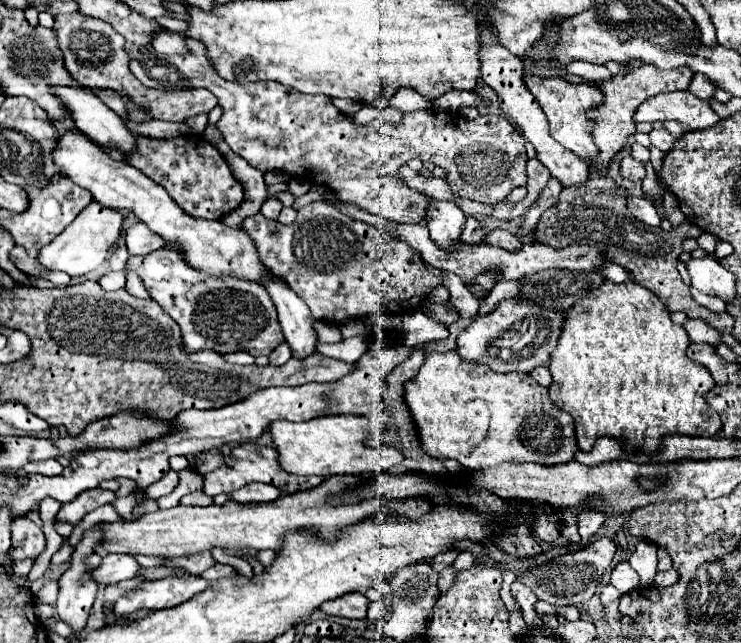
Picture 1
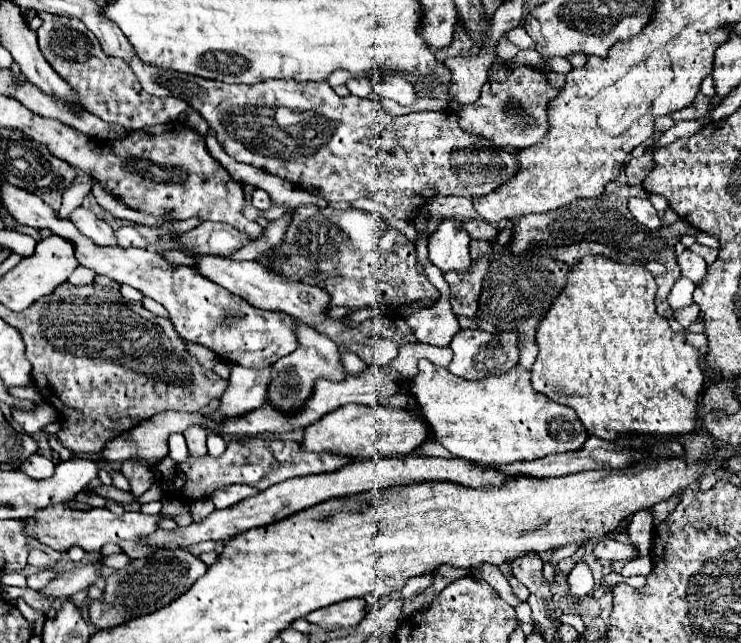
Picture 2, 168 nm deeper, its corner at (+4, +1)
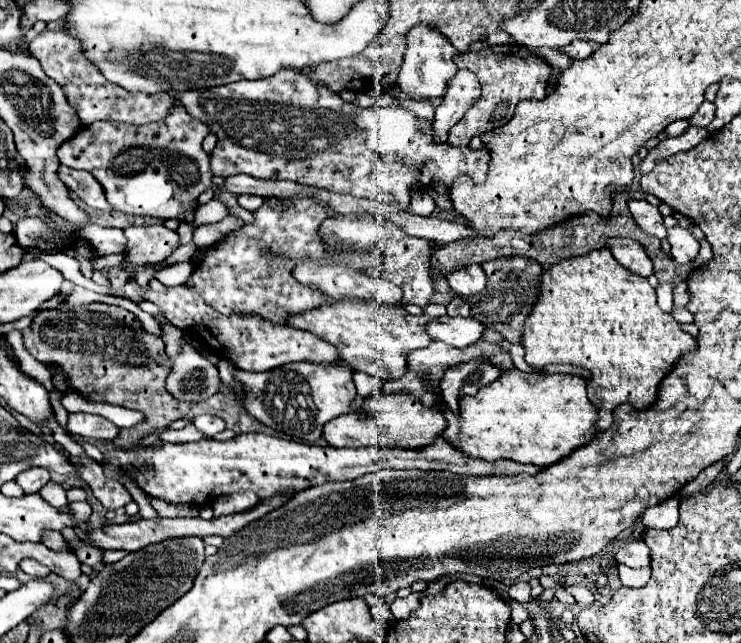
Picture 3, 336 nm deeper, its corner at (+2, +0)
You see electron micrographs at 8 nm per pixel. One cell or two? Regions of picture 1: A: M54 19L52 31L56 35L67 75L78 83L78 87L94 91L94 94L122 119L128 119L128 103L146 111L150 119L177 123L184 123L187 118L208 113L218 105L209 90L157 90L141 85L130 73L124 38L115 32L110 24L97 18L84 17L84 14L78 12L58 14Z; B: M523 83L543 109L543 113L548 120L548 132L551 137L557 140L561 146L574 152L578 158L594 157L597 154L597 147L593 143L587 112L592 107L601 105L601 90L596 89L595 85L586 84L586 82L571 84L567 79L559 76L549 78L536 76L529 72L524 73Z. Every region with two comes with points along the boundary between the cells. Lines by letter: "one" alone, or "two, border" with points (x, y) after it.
A: one
B: one

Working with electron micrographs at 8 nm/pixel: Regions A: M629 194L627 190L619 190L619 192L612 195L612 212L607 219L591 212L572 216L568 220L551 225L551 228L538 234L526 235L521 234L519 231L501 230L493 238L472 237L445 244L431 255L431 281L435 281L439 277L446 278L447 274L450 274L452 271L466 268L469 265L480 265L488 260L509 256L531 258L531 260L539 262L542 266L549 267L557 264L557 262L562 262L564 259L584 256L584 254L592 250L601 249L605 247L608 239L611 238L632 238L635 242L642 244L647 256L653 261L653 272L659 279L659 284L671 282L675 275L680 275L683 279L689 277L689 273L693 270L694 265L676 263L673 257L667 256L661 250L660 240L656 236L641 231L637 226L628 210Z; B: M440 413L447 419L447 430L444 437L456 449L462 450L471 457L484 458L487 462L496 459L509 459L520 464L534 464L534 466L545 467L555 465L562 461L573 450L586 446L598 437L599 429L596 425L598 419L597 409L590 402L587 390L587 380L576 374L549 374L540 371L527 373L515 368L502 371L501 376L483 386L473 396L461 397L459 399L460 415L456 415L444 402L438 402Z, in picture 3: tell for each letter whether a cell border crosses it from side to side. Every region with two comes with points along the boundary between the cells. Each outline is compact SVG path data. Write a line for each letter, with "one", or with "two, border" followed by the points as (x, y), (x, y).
A: one
B: one

